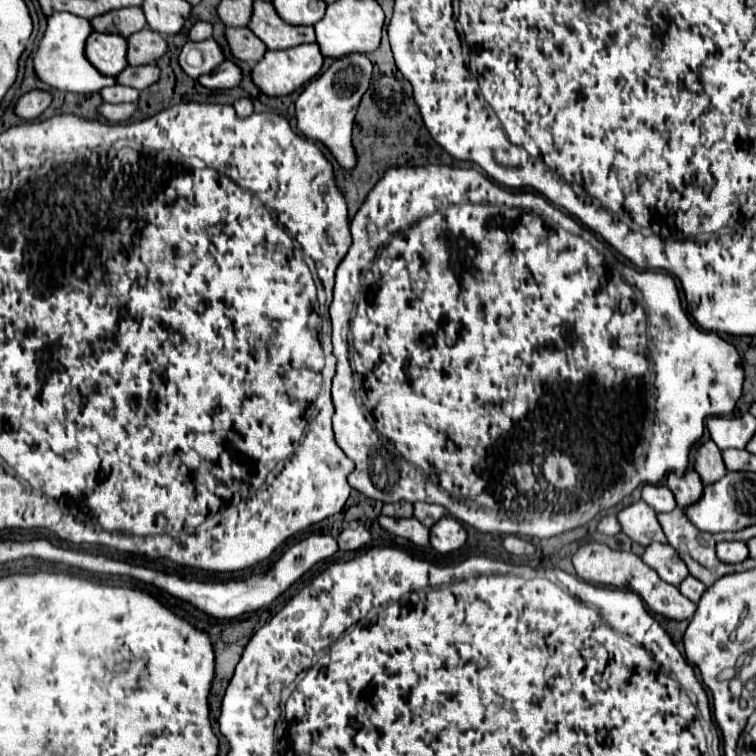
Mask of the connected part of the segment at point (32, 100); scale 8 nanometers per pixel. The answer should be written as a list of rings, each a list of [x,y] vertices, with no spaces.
[[[38,89],[28,91],[14,105],[14,113],[22,119],[34,119],[50,105],[50,101],[52,101],[52,97],[46,91],[38,91]]]

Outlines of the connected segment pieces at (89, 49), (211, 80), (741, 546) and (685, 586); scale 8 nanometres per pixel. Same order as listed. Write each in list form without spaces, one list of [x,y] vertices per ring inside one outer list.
[[[90,33],[86,39],[86,59],[102,73],[116,77],[122,69],[126,69],[124,61],[124,49],[126,49],[126,39],[116,37],[116,35],[106,35],[106,33]]]
[[[222,61],[218,69],[208,75],[200,75],[196,81],[208,89],[232,89],[240,83],[242,73],[234,65],[234,61]]]
[[[722,541],[720,545],[716,545],[716,555],[722,563],[740,563],[748,559],[748,549],[746,543],[740,541]]]
[[[688,575],[688,577],[680,583],[680,591],[682,591],[682,595],[688,597],[692,603],[698,603],[700,597],[702,597],[702,593],[706,591],[706,587],[704,587],[698,579],[694,579],[692,575]]]

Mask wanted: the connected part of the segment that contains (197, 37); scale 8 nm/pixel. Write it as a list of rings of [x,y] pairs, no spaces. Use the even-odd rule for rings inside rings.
[[[196,21],[190,29],[188,29],[188,39],[190,41],[202,41],[212,37],[212,25],[206,21]]]

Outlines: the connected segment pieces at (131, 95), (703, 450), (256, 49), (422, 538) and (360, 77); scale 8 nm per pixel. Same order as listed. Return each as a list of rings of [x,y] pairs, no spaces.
[[[124,85],[104,87],[100,91],[100,95],[106,103],[134,103],[134,101],[138,101],[138,91],[132,87],[124,87]]]
[[[706,441],[696,449],[694,469],[700,475],[704,485],[716,483],[716,481],[720,481],[720,477],[724,477],[726,469],[724,469],[724,463],[720,461],[720,451],[716,449],[716,445],[712,441]]]
[[[230,27],[230,29],[226,29],[224,35],[226,35],[232,57],[238,61],[256,63],[256,61],[260,61],[262,53],[266,51],[262,41],[254,33],[250,33],[246,27],[240,27],[240,29]]]
[[[378,517],[378,523],[388,531],[394,533],[398,537],[404,537],[408,541],[412,541],[414,545],[428,545],[428,537],[430,531],[428,527],[424,527],[420,521],[416,521],[414,517],[410,519],[400,519],[400,517]]]
[[[352,53],[336,59],[296,99],[298,131],[312,141],[320,141],[332,153],[340,169],[348,173],[356,167],[356,151],[352,147],[352,125],[358,111],[358,103],[370,85],[370,75],[372,75],[370,59],[366,55]]]

